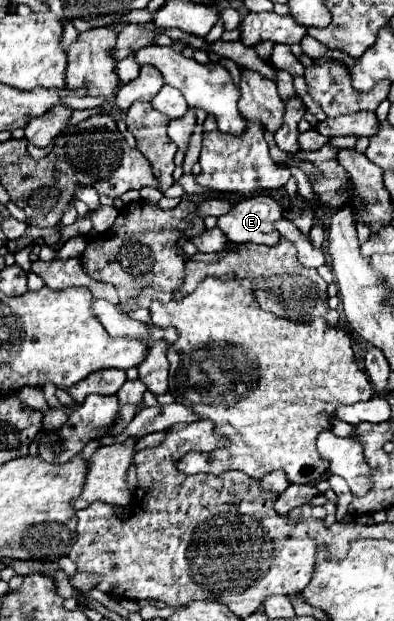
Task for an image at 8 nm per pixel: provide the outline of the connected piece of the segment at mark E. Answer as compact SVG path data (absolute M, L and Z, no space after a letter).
M253 195L241 199L229 213L217 217L217 227L231 243L259 243L275 245L279 233L273 229L273 221L283 217L283 205L267 195Z

